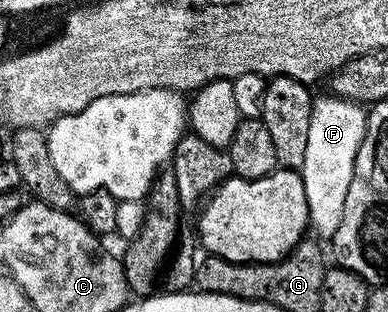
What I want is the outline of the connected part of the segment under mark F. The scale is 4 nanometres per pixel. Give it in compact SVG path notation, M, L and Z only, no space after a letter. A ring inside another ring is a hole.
M316 96L311 106L309 144L305 151L305 163L301 170L301 176L305 183L305 199L309 203L309 229L319 239L334 238L337 227L341 227L341 215L345 215L345 195L349 195L349 183L353 179L357 151L365 139L368 115L368 110L362 104L346 101L343 97L326 96Z

